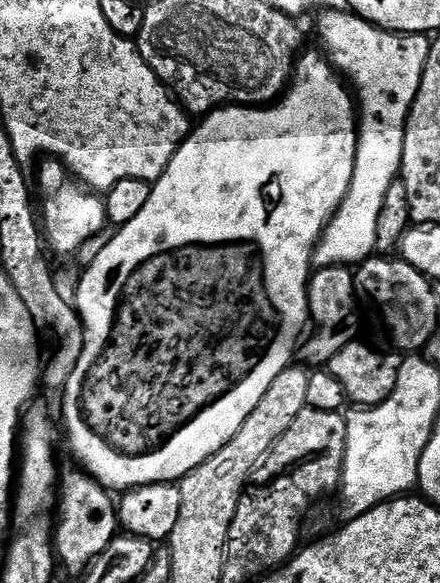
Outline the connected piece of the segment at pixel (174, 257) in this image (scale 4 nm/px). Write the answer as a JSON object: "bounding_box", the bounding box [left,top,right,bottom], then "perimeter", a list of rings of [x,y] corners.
{"bounding_box":[61,51,359,494],"perimeter":[[[320,51],[307,52],[300,57],[301,65],[300,60],[296,65],[297,77],[292,77],[291,87],[279,102],[268,106],[218,108],[200,121],[201,128],[194,127],[190,131],[175,158],[171,158],[165,173],[153,184],[147,206],[143,206],[131,222],[120,225],[114,231],[117,233],[98,250],[97,257],[90,262],[89,269],[77,284],[75,308],[85,319],[85,324],[81,351],[77,354],[69,380],[63,385],[65,401],[61,404],[61,416],[65,419],[69,448],[81,463],[78,465],[114,493],[124,494],[148,484],[180,482],[191,470],[227,446],[235,434],[239,434],[239,426],[243,426],[243,422],[247,422],[247,414],[263,402],[263,394],[267,394],[271,382],[275,382],[284,368],[294,363],[295,349],[309,320],[309,281],[317,245],[353,184],[359,139],[359,108],[354,93]]]}

